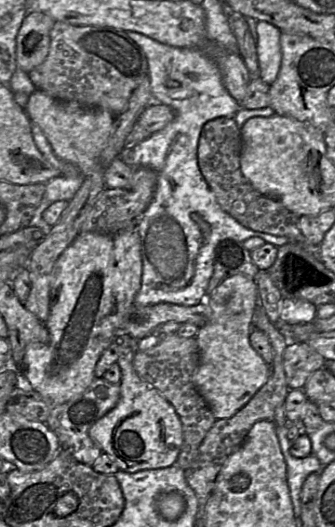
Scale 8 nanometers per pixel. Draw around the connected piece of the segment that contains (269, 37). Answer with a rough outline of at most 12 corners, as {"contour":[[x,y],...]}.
{"contour":[[256,23],[260,79],[271,85],[282,63],[281,36],[275,25]]}

